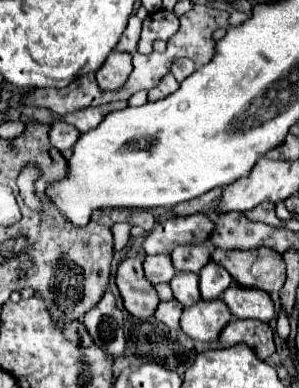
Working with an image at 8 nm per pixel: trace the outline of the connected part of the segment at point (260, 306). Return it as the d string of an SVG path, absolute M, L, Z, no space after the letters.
M232 283L232 287L224 291L222 299L236 319L258 319L268 323L276 315L274 303L266 291L252 291Z

